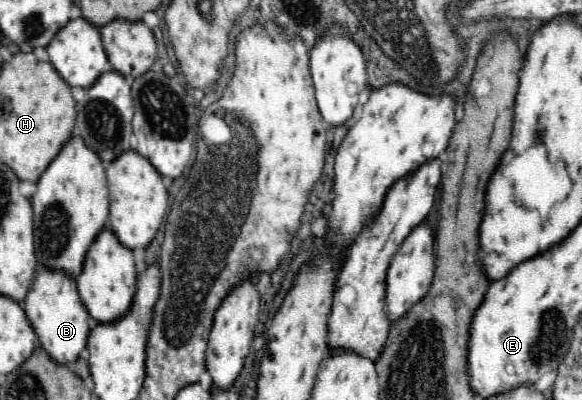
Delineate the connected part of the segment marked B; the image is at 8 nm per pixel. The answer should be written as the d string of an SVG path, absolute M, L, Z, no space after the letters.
M42 265L38 266L35 281L27 293L24 312L36 332L36 337L41 343L40 347L48 352L48 356L56 363L66 365L75 363L80 358L80 351L87 345L87 339L93 324L89 312L81 302L76 280L72 276L66 281L66 273L60 270L52 271Z

